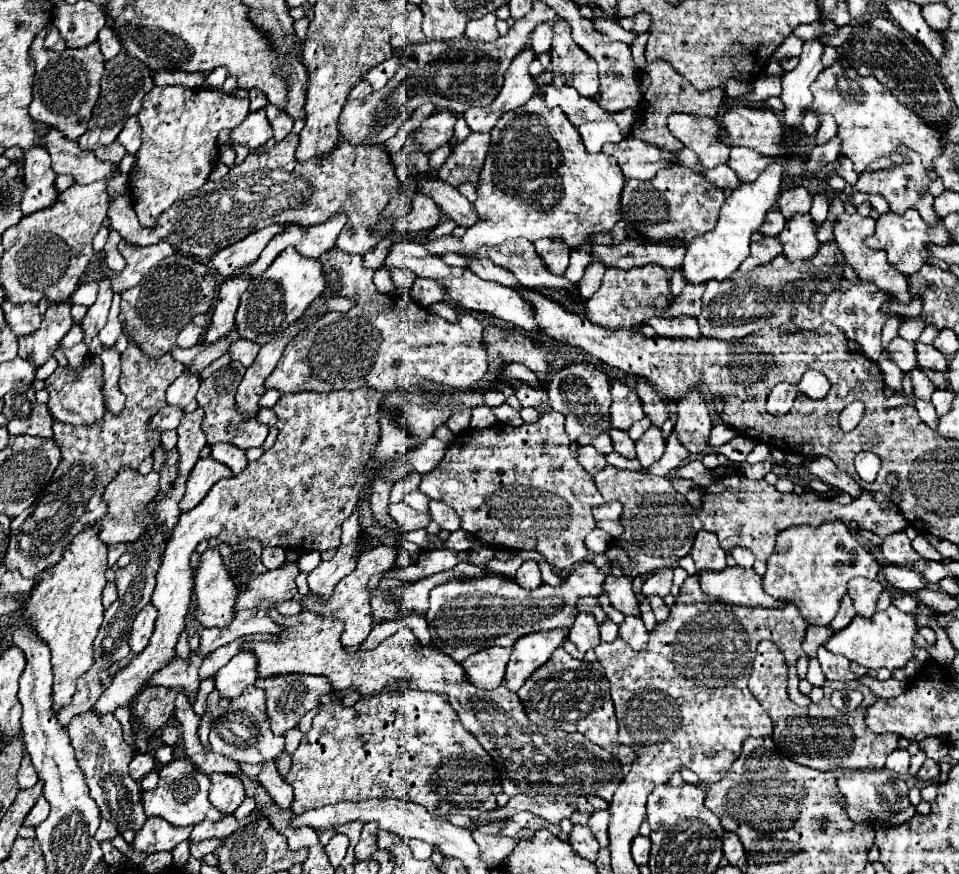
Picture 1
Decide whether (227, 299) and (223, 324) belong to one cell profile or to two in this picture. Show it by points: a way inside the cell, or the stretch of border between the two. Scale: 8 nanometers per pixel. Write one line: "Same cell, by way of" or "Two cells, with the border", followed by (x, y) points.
Same cell, by way of (222, 312)

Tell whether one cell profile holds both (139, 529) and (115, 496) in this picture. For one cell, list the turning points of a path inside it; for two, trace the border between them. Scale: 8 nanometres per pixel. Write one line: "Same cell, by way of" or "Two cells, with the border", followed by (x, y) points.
Same cell, by way of (129, 515)

